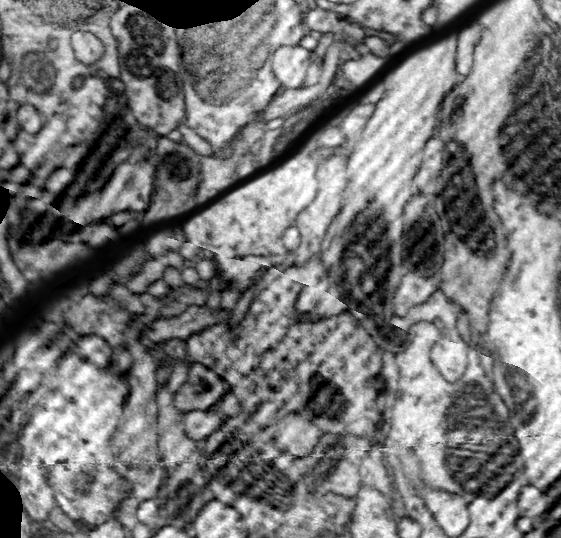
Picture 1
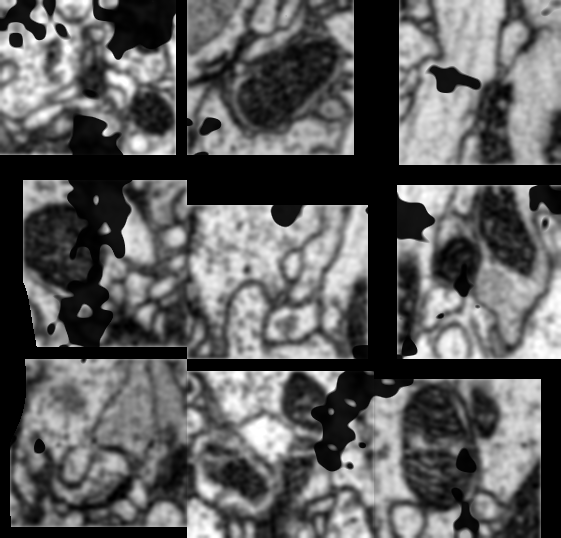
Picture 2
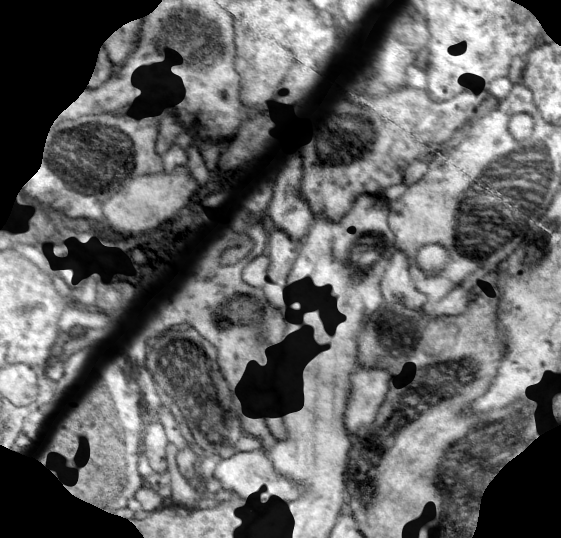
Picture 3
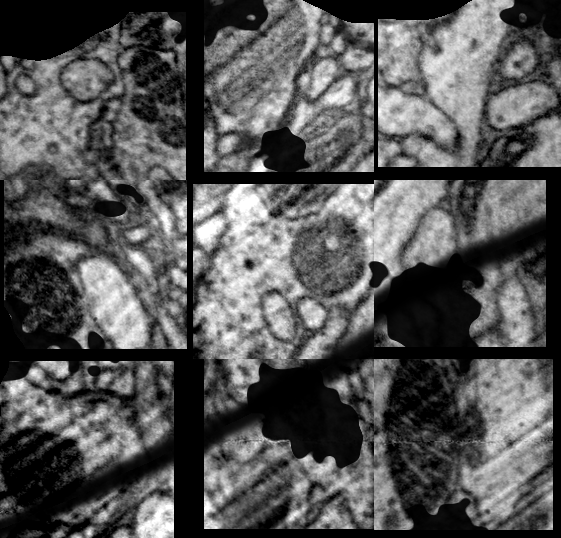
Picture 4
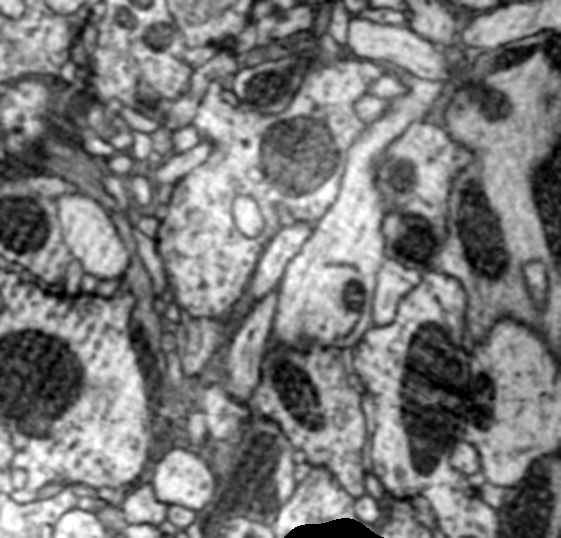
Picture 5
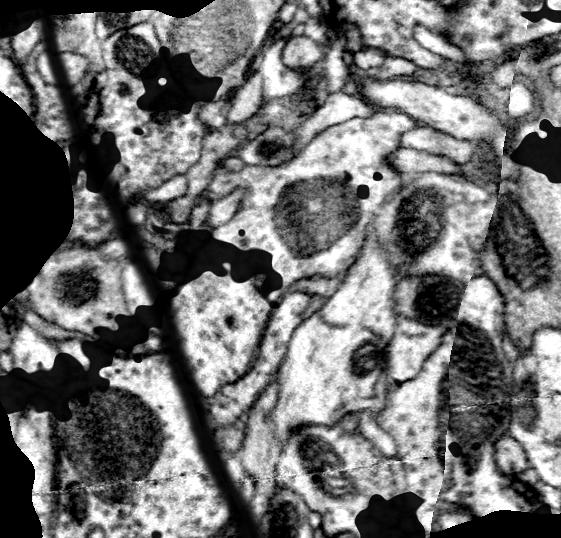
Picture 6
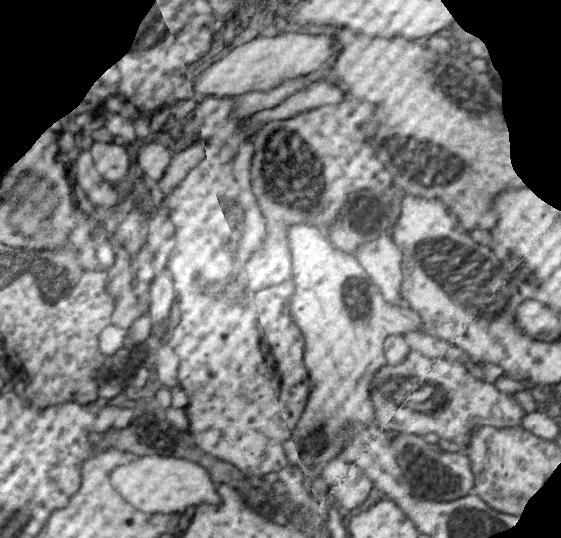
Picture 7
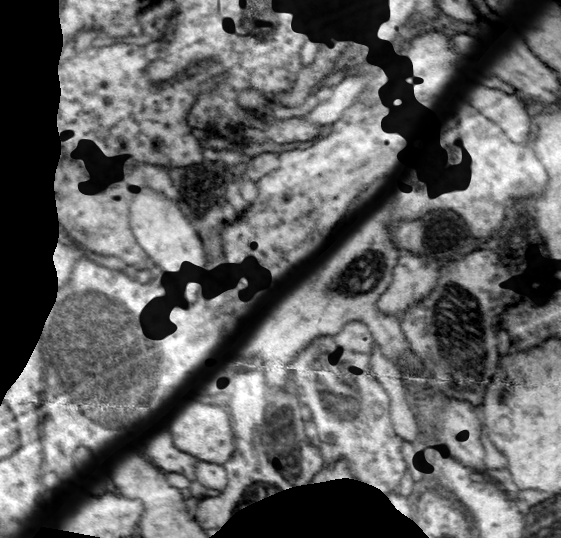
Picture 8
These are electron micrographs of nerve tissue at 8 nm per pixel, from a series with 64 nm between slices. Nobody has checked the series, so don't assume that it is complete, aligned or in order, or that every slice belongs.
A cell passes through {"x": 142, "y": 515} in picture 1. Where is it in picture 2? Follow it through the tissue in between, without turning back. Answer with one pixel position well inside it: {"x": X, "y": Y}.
{"x": 136, "y": 492}

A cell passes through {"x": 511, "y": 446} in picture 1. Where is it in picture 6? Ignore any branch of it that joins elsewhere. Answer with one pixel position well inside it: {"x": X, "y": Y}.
{"x": 455, "y": 378}

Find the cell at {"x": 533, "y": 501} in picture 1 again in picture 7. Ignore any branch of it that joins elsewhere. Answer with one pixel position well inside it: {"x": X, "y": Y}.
{"x": 537, "y": 319}

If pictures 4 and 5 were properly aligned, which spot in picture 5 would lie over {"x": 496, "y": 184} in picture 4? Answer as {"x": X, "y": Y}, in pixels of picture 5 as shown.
{"x": 486, "y": 100}

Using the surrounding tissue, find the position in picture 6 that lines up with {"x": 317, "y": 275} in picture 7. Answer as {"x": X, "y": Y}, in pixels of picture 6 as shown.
{"x": 350, "y": 319}

